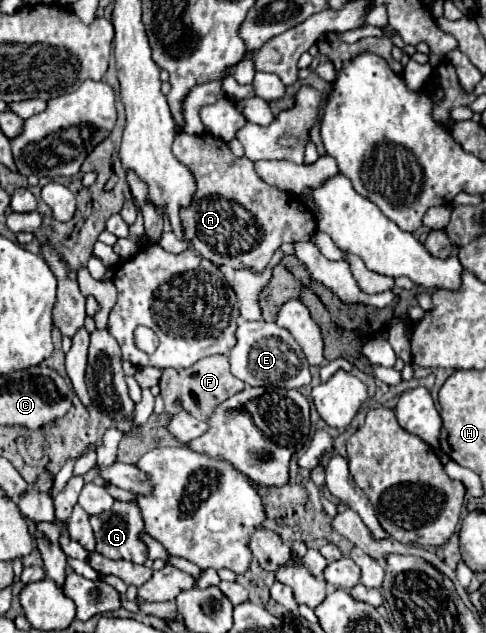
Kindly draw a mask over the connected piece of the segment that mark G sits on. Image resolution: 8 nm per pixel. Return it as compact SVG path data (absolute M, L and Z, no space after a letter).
M116 500L112 510L90 518L94 536L96 536L96 552L110 560L130 560L134 564L144 564L148 558L148 548L138 540L138 534L144 530L144 520L140 516L140 508L136 502L120 502Z

